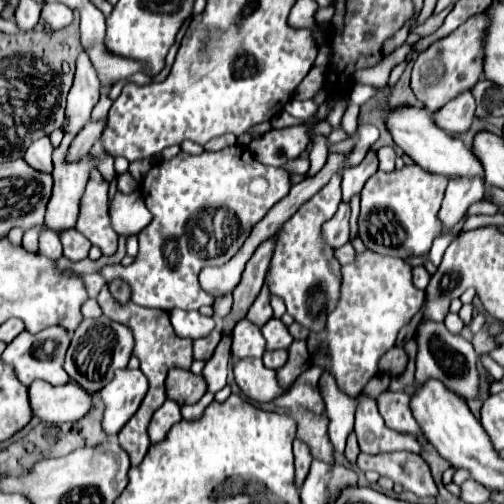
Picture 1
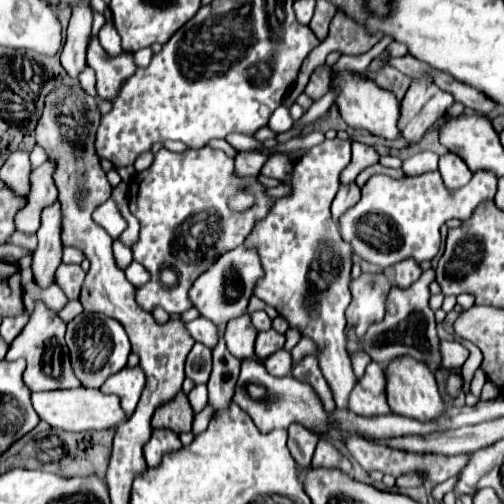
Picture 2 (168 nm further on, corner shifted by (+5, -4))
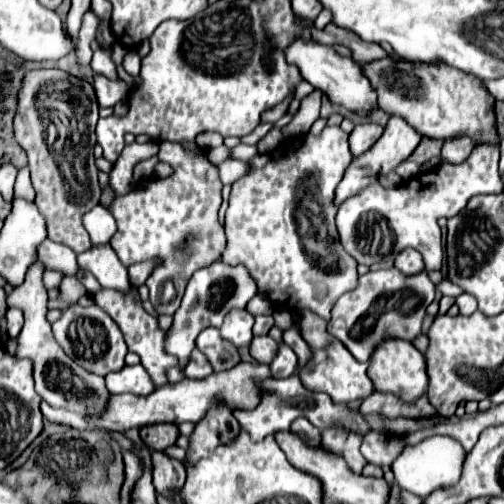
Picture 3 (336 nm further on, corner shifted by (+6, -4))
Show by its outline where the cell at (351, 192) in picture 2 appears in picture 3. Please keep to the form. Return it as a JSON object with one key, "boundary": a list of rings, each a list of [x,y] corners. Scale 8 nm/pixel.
{"boundary":[[[390,116],[388,124],[386,124],[386,130],[384,130],[384,134],[380,136],[380,140],[378,140],[370,150],[366,150],[366,154],[360,154],[360,156],[352,158],[350,166],[348,166],[346,172],[344,172],[342,182],[340,182],[338,188],[336,188],[334,204],[340,206],[346,198],[358,194],[362,188],[366,188],[368,184],[372,184],[372,182],[378,180],[380,176],[386,176],[386,174],[390,174],[392,170],[396,170],[396,166],[402,164],[404,160],[408,160],[408,156],[416,150],[416,146],[420,144],[420,138],[422,138],[422,136],[420,136],[406,120],[402,120],[400,116]]]}

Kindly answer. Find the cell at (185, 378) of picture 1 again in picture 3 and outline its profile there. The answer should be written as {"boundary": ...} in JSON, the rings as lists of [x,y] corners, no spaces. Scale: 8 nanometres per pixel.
{"boundary":[[[160,424],[160,426],[144,426],[140,428],[142,442],[152,450],[166,450],[178,438],[176,424]]]}

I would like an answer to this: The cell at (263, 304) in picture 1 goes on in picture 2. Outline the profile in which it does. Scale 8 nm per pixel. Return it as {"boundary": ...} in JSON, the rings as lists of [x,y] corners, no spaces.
{"boundary":[[[251,312],[249,314],[251,316],[251,322],[253,322],[253,326],[261,332],[261,330],[269,330],[271,328],[271,318],[265,314],[265,312]]]}

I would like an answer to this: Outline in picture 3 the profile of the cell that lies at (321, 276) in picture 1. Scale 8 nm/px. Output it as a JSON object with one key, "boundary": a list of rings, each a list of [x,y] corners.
{"boundary":[[[326,126],[318,136],[308,132],[300,138],[284,140],[274,152],[256,154],[252,160],[248,160],[248,172],[232,184],[224,224],[226,250],[222,252],[222,260],[230,266],[246,266],[260,294],[270,300],[284,302],[284,308],[290,312],[308,308],[324,320],[330,320],[330,310],[336,300],[354,290],[358,284],[356,260],[342,248],[338,230],[334,226],[334,190],[350,162],[352,154],[348,134],[340,126]]]}

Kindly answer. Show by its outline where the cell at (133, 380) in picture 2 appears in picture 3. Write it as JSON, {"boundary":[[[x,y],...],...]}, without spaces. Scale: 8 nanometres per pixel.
{"boundary":[[[136,364],[136,366],[124,366],[118,372],[110,372],[106,374],[106,386],[110,394],[138,394],[138,396],[146,396],[150,394],[156,386],[154,382],[150,382],[150,376],[146,374],[146,370]]]}

